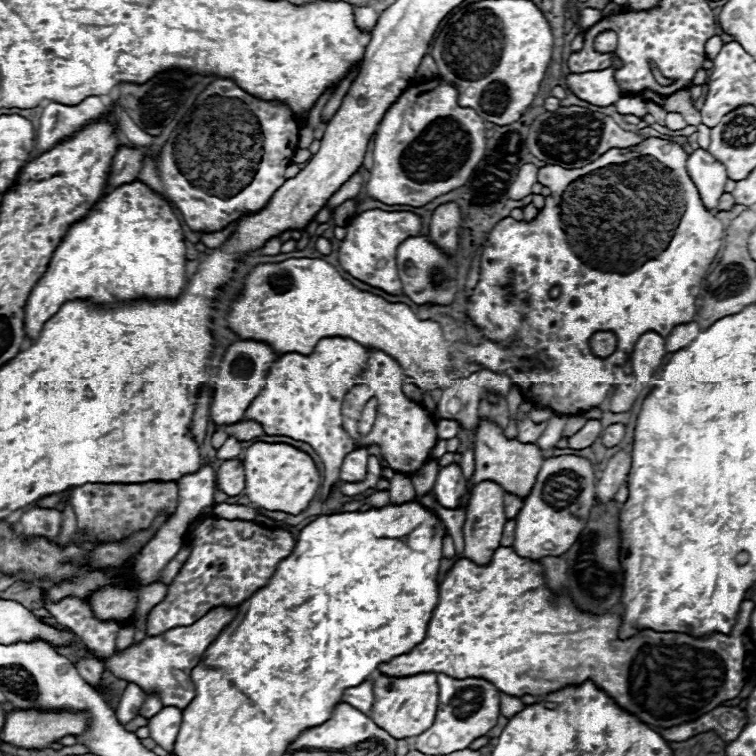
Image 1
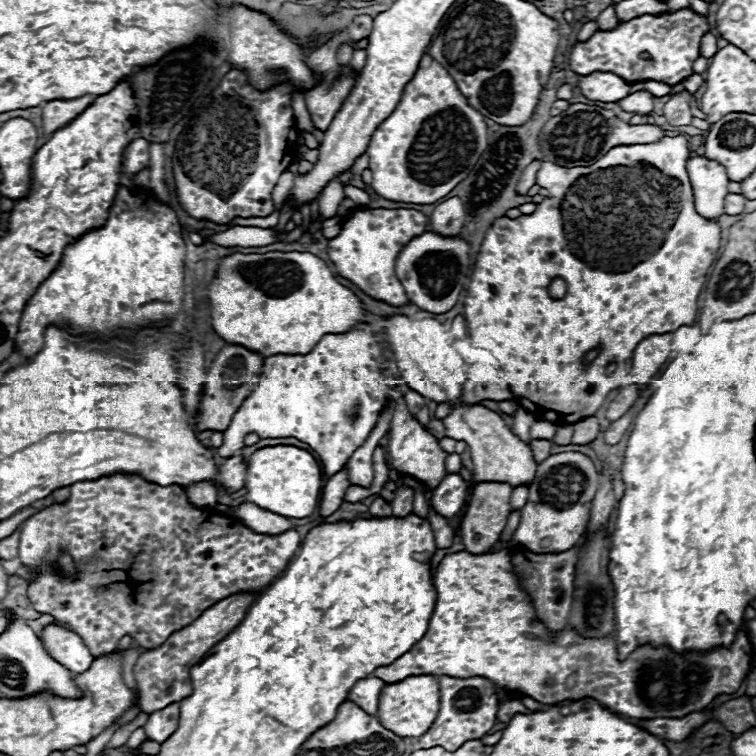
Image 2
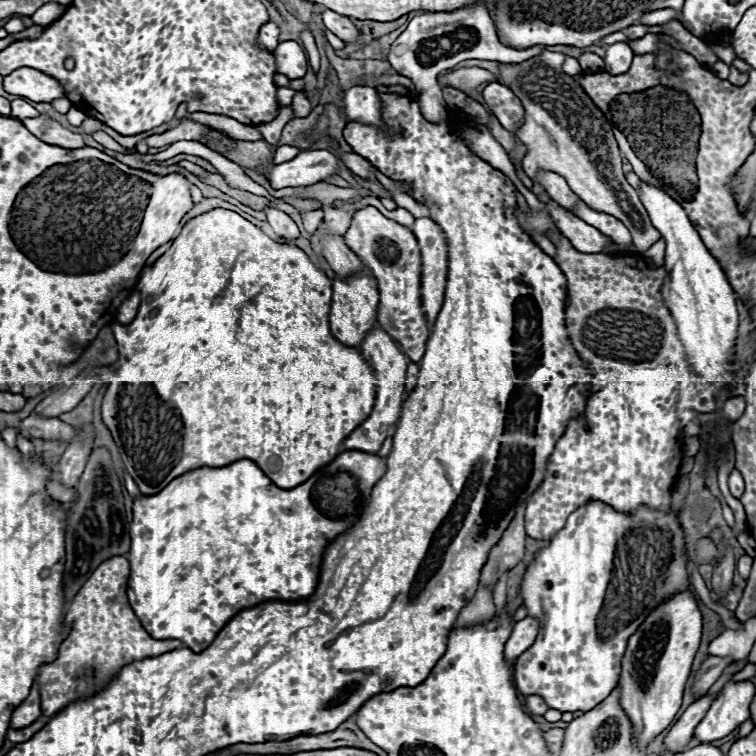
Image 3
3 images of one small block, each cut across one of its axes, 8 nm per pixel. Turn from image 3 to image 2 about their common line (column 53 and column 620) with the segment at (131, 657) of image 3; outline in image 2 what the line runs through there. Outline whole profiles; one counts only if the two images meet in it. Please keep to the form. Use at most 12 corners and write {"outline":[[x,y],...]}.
{"outline":[[508,550],[446,554],[410,652],[372,674],[484,676],[544,702],[684,718],[752,644],[678,656],[534,624]]}

